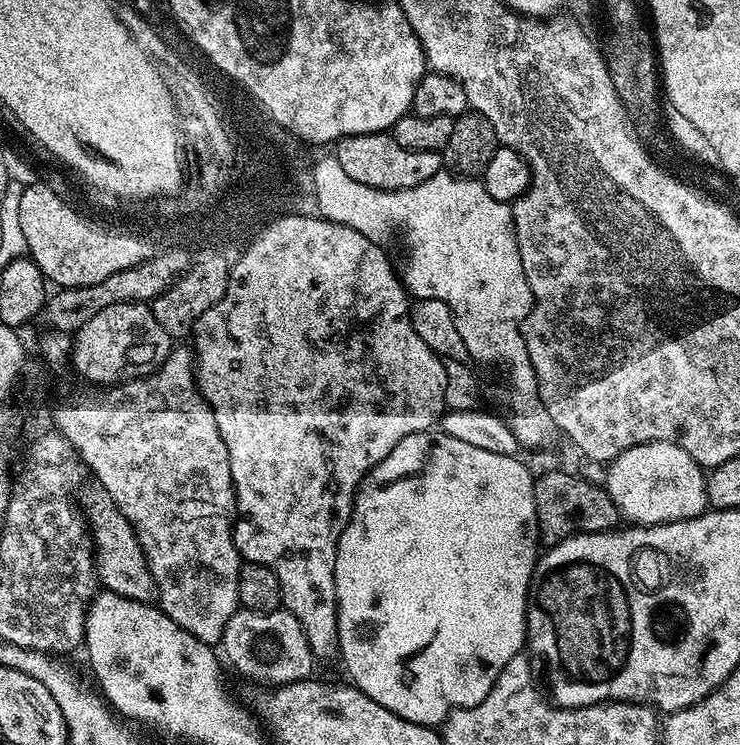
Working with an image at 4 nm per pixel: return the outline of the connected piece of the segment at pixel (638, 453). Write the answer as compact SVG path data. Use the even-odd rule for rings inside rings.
M670 442L639 444L607 465L606 487L616 509L625 521L636 526L673 524L701 516L709 507L705 469L686 450Z

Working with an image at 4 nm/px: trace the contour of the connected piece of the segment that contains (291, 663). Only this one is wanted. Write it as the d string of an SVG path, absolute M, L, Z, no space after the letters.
M241 607L230 618L222 641L228 660L248 680L260 684L256 686L279 686L307 680L313 675L314 657L308 645L306 634L287 610L258 613Z

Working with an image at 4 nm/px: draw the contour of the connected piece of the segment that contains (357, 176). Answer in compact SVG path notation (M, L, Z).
M371 132L342 138L334 145L334 155L338 166L342 166L342 171L354 178L354 182L362 182L362 186L377 188L383 192L398 192L422 186L440 173L446 164L439 152L415 152L398 146L398 142L394 142L388 132Z

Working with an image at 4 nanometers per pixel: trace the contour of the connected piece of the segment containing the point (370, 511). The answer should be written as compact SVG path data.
M439 430L419 432L402 438L402 442L398 442L398 446L394 446L394 450L390 450L390 454L386 454L386 458L382 458L382 462L378 462L378 466L374 466L368 471L368 475L360 483L360 487L356 490L356 501L352 504L352 517L348 520L346 530L342 530L342 538L338 542L336 557L334 558L336 613L338 614L338 638L340 639L338 656L341 661L344 659L344 668L348 671L349 676L347 676L347 679L355 687L359 688L361 692L366 693L378 706L382 706L385 712L398 714L400 720L414 722L418 726L443 725L444 721L448 719L448 715L456 711L456 709L478 706L478 702L482 702L482 698L486 698L486 694L490 694L490 690L494 686L498 674L506 666L506 662L510 662L510 658L521 655L525 651L528 634L528 588L532 585L532 572L536 568L538 559L536 544L539 545L541 543L536 507L534 506L535 485L534 472L531 472L520 461L520 458L507 456L506 454L490 454L490 450L478 450L478 446L469 446L467 442L458 442L458 438L450 438L446 433Z

